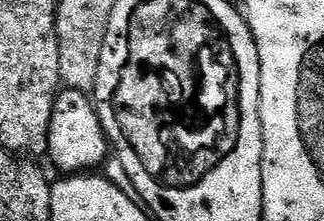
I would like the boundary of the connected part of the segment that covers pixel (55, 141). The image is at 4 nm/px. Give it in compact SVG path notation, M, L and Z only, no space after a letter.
M63 89L54 99L50 134L48 135L48 158L67 175L94 172L108 157L108 139L98 119L98 111L83 91Z

